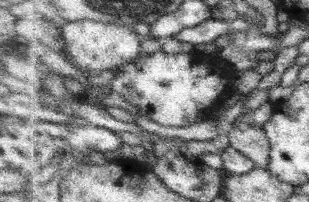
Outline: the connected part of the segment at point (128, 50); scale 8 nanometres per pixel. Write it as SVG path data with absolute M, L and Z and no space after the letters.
M95 20L67 22L62 28L69 61L84 75L131 63L142 52L137 33L129 26L106 24Z

